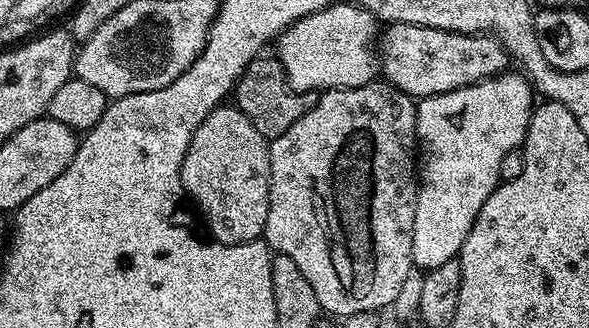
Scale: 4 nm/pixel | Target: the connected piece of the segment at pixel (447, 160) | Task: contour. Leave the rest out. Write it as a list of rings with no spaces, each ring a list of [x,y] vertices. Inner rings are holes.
[[[512,69],[505,70],[499,75],[491,75],[488,79],[483,79],[477,83],[466,85],[462,89],[454,89],[446,93],[437,95],[425,95],[416,103],[416,137],[418,140],[418,163],[422,168],[422,178],[418,183],[416,193],[416,212],[414,213],[414,237],[412,238],[412,265],[419,267],[424,272],[438,269],[438,265],[446,265],[446,261],[456,259],[459,256],[462,245],[470,233],[470,229],[476,220],[476,214],[486,205],[490,193],[494,193],[501,182],[500,170],[502,160],[506,158],[506,153],[523,148],[524,138],[528,135],[528,126],[532,120],[534,110],[534,88],[523,74],[515,75]]]

